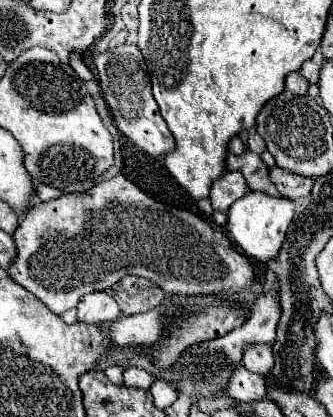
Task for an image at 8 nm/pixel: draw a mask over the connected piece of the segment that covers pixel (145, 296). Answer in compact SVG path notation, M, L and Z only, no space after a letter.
M125 276L117 286L113 286L113 298L117 300L121 312L129 316L159 306L165 298L165 292L145 278Z

